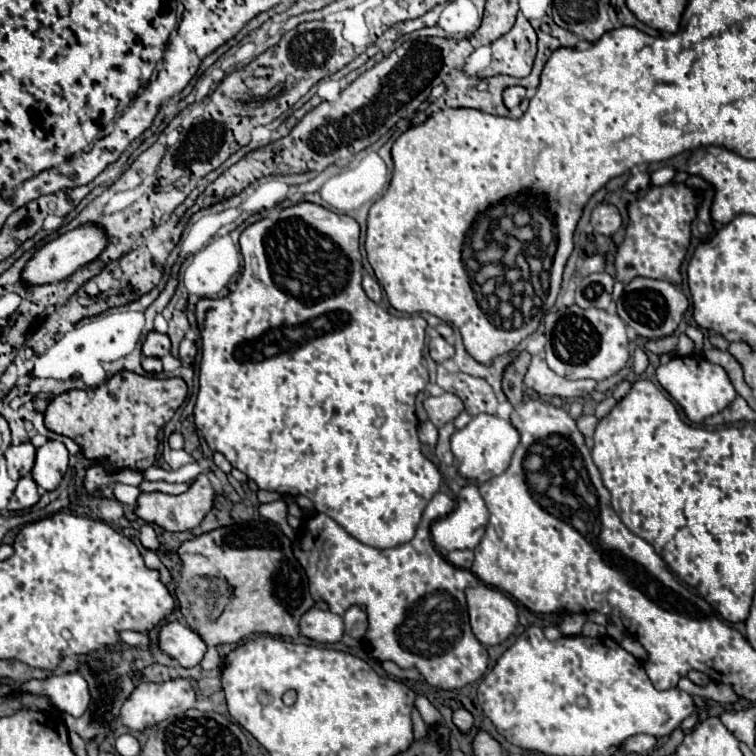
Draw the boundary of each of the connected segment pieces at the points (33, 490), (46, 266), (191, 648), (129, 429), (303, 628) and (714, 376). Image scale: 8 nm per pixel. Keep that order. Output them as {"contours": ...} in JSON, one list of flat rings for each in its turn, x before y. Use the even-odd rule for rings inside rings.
{"contours":[[[26,476,26,478,20,478,20,480,18,480,18,488,14,490,14,496,10,498,8,510,16,512,16,510,32,508,38,500,40,500,38,486,36,486,36,482,32,480,32,476]],[[82,224,62,236,58,236,56,240,44,244,26,264,24,272,22,272,22,280,26,284,50,284,50,282,60,282,64,278,68,278,74,270,78,270,80,266,90,264,94,258,98,258,98,254,102,254,102,250,108,246,108,238,106,238,106,230,98,224]],[[180,622,166,624,160,630,158,644,166,654,170,654,184,668,192,668,200,664,200,660,206,654,206,642,202,642,200,634]],[[120,370,96,388,62,392,46,408,44,422,48,430,72,438,90,462,106,460,112,470,130,468,144,472,156,464,158,432,170,422,186,396,188,386,182,378,158,380]],[[314,606,300,618,300,632,314,642,334,644,342,640,344,622,342,622,342,616]],[[676,356,668,364,658,366,656,378,662,388,684,408,686,416,696,424,716,412,722,412,736,398,736,390,726,370,700,356]]]}

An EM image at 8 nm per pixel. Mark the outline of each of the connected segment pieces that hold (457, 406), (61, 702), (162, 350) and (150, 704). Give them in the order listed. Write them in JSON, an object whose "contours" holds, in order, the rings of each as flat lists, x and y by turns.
{"contours":[[[444,392,442,396,428,396,424,400,424,410,428,412,430,422,436,428,442,428,446,422,452,422,464,410,464,402,456,394]],[[70,672,64,676,48,676,46,680,30,680,22,684,22,692,44,694,50,702,66,714,82,716,90,706,90,690,86,680,78,672]],[[152,330,146,336,146,340,142,342,142,352,144,352,144,356,164,358,166,354,170,354,170,338,166,334,160,334,160,332]],[[176,678,176,680,168,680,168,682,140,682,140,684,136,684,130,698,124,702,124,706,120,710,120,720,128,730,144,732,150,726,156,726,158,722,162,722,170,716,182,714,184,710,194,708,194,706,196,706,196,692,188,680]]]}

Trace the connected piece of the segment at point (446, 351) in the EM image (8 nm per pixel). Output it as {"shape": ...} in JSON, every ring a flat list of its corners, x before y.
{"shape":[[434,336,428,346,430,346,430,356,436,364,454,356,454,346,450,346,442,336]]}

